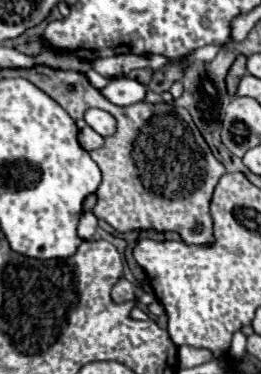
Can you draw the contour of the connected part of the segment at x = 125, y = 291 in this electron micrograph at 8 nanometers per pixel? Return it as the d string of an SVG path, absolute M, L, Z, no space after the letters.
M122 277L122 279L112 287L112 299L114 299L116 303L134 301L134 285Z

